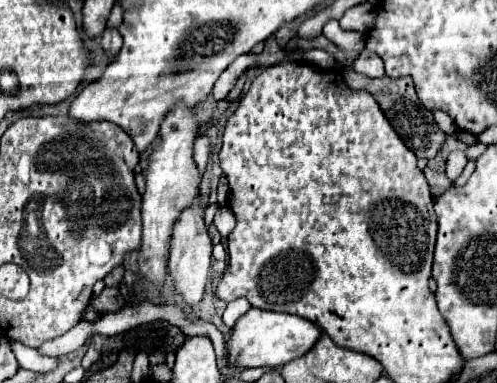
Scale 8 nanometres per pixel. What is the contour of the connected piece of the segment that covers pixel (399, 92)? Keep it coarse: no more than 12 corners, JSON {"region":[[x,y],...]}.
{"region":[[346,67],[348,87],[374,95],[416,157],[432,159],[444,133],[410,77],[372,79]]}

